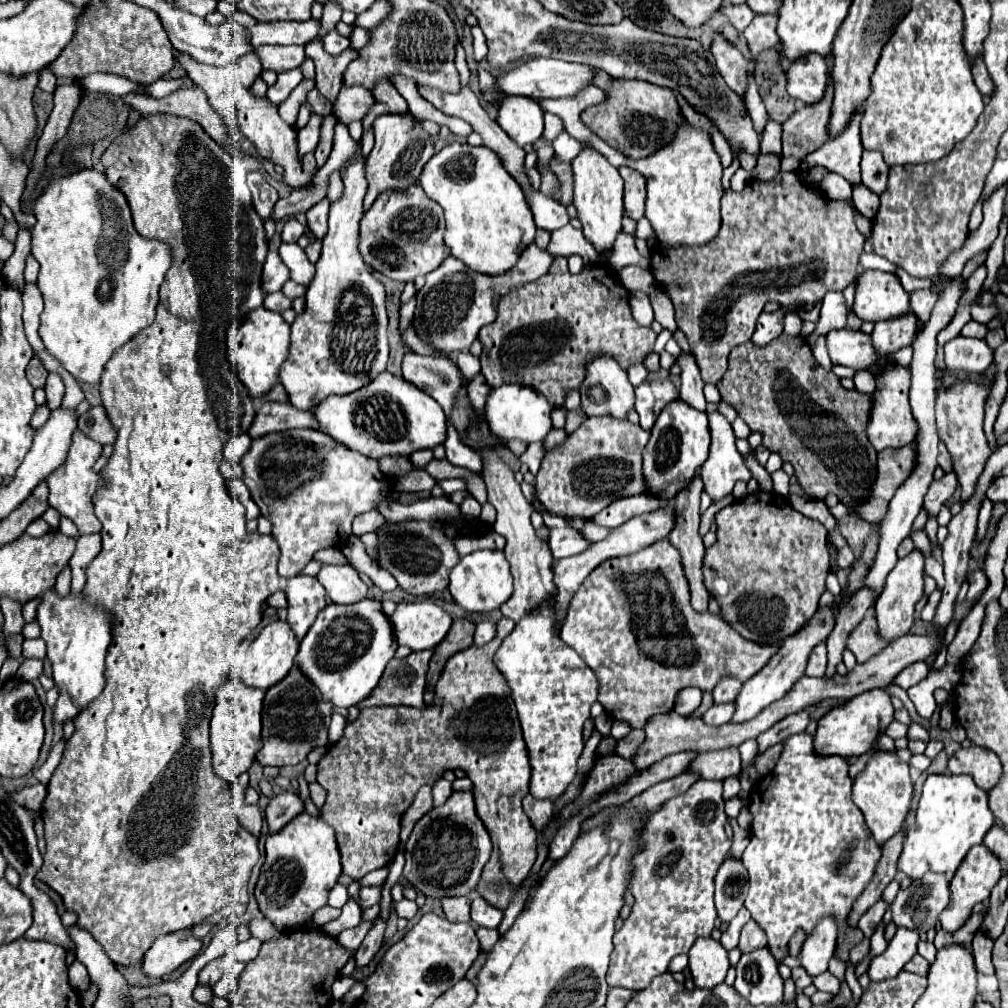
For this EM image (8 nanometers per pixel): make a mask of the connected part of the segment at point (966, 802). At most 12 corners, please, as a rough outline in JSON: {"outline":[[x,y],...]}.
{"outline":[[928,775],[898,869],[952,877],[996,819],[970,775]]}

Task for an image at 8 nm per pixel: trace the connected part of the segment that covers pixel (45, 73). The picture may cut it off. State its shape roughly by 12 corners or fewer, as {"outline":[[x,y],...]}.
{"outline":[[50,65],[38,73],[38,87],[46,93],[56,89],[58,77]]}

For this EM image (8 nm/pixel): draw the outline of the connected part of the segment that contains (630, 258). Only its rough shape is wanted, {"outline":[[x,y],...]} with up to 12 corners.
{"outline":[[618,233],[618,249],[608,263],[620,271],[640,265],[652,271],[650,257],[636,251],[634,237]]}

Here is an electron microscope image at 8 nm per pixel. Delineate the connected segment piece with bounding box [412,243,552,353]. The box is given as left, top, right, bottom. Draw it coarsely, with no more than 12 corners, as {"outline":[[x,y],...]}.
{"outline":[[530,243],[502,275],[448,257],[416,293],[414,331],[468,351],[502,295],[548,273]]}

